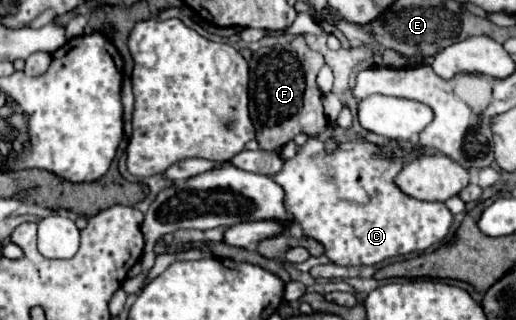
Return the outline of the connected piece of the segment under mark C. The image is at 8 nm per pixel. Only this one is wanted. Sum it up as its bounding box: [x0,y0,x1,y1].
[273,137,453,265]

